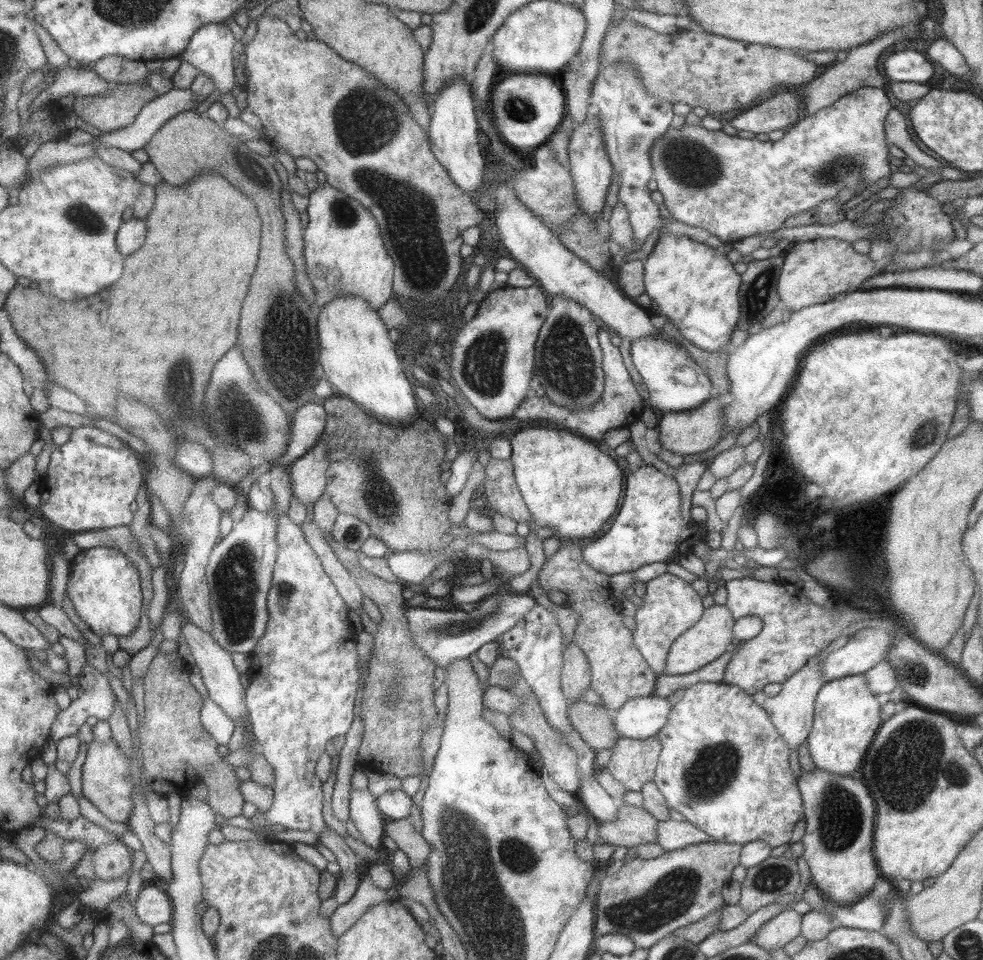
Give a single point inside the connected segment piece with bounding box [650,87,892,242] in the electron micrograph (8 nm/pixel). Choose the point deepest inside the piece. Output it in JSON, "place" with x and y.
{"place":[733,187]}

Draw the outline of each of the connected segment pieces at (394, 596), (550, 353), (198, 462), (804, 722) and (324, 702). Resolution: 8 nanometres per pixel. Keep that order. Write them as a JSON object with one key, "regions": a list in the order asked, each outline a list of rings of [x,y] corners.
{"regions":[[[[325,534],[326,542],[332,547],[340,563],[356,579],[363,596],[373,600],[382,613],[382,623],[377,624],[373,657],[369,673],[365,678],[365,688],[361,708],[363,733],[358,749],[357,764],[378,773],[395,774],[397,778],[419,776],[425,769],[423,759],[423,734],[437,720],[434,705],[435,662],[414,642],[408,630],[406,606],[402,597],[403,584],[388,582],[360,566],[358,553],[346,549],[330,534]]],[[[562,295],[550,297],[550,310],[535,342],[535,367],[546,396],[558,406],[579,409],[591,405],[603,393],[605,372],[599,343],[601,323],[577,300]]],[[[182,441],[176,460],[182,470],[188,471],[192,476],[198,478],[208,476],[213,472],[212,455],[204,445],[198,444],[198,442]]],[[[826,653],[813,656],[795,672],[787,678],[782,685],[782,690],[776,696],[769,697],[763,691],[754,693],[754,702],[764,707],[771,716],[774,726],[788,743],[790,750],[799,748],[799,746],[807,740],[811,730],[813,729],[813,720],[815,717],[815,704],[822,685],[825,683],[822,667],[825,661]]],[[[245,481],[244,483],[246,489],[247,503],[251,510],[258,512],[264,512],[264,514],[272,514],[278,523],[276,523],[276,539],[278,544],[278,557],[277,564],[274,566],[272,586],[269,590],[269,595],[267,598],[268,607],[268,626],[264,636],[258,639],[256,646],[253,648],[251,668],[247,671],[249,677],[251,678],[251,684],[245,687],[246,695],[246,706],[249,712],[249,722],[252,728],[252,733],[254,734],[257,744],[260,746],[259,750],[267,758],[266,762],[272,768],[274,768],[275,775],[275,785],[273,786],[275,790],[275,795],[269,811],[263,812],[265,819],[273,825],[282,825],[284,828],[290,830],[310,830],[310,832],[315,832],[317,836],[323,835],[328,825],[324,822],[322,818],[322,784],[323,782],[318,779],[315,775],[316,763],[321,754],[326,751],[326,746],[329,741],[332,741],[334,737],[340,735],[346,735],[351,729],[353,718],[354,718],[354,698],[358,694],[359,689],[359,675],[361,674],[358,670],[359,660],[356,652],[350,647],[353,639],[350,636],[350,620],[348,619],[349,608],[347,604],[343,601],[340,593],[337,591],[336,586],[333,585],[331,578],[323,570],[323,565],[320,559],[317,558],[316,553],[312,551],[312,547],[308,545],[308,542],[304,539],[304,533],[300,526],[296,526],[292,520],[288,517],[287,513],[276,513],[274,511],[274,493],[268,486],[262,486],[258,481]]]]}

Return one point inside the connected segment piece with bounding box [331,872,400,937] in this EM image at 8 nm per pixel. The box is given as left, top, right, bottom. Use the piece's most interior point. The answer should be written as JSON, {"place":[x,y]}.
{"place":[368,894]}

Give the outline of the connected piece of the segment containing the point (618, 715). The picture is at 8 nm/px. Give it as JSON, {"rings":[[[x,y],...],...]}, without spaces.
{"rings":[[[656,694],[631,698],[613,713],[616,730],[622,737],[640,740],[656,736],[669,719],[672,707],[667,697]]]}

